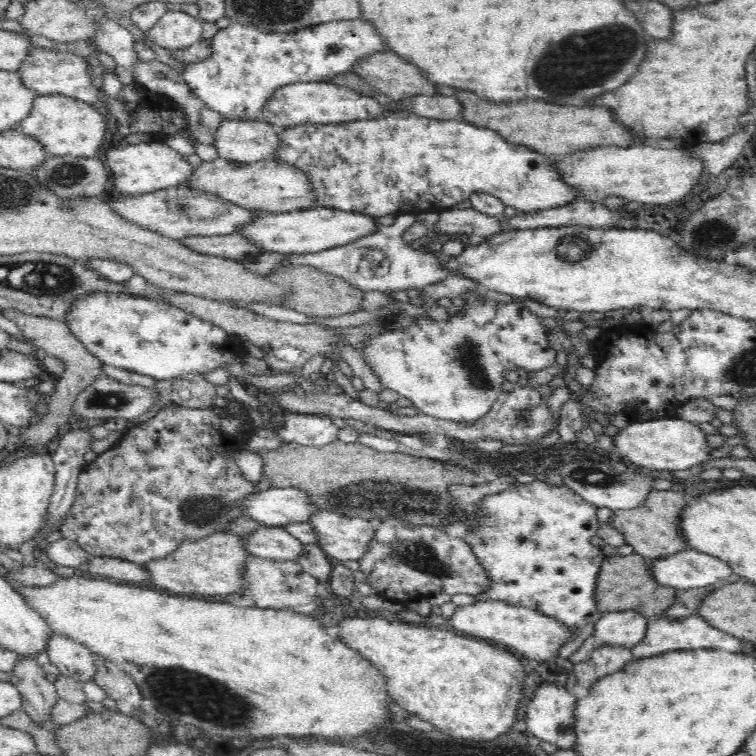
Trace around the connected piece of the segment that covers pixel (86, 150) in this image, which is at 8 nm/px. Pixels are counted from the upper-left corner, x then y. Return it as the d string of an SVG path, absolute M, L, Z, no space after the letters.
M35 95L30 114L19 123L18 128L23 138L28 142L35 142L47 157L95 158L106 132L103 116L93 105L58 95Z

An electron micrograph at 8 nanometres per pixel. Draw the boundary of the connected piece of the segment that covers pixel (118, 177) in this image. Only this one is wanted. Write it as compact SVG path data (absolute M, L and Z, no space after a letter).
M139 143L136 145L115 144L106 152L105 168L110 168L112 184L122 196L147 194L184 184L194 170L176 150L165 143Z

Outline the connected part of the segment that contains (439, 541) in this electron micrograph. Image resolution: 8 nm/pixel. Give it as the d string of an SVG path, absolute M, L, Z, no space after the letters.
M396 520L382 521L377 526L377 540L368 555L359 560L361 571L379 595L403 605L433 594L457 594L478 597L489 593L496 579L477 557L473 546L464 538L450 536L446 531L421 526L410 529Z

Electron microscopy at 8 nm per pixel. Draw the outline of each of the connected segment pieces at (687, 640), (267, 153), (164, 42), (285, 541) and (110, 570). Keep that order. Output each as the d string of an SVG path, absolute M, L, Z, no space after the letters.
M698 614L687 618L671 618L665 616L662 619L651 620L648 626L646 638L635 644L630 649L634 660L661 655L677 651L692 650L694 648L710 648L710 650L726 650L726 652L742 653L742 644L738 638L710 625Z
M223 116L214 134L213 146L218 157L252 163L270 158L279 146L279 134L260 118L228 119Z
M167 10L162 18L150 29L149 34L162 48L176 50L200 42L202 38L202 21L180 10Z
M285 528L258 529L244 537L248 550L258 557L298 563L306 554L305 544Z
M110 556L94 557L84 572L91 576L118 578L136 584L147 584L153 577L145 565Z

